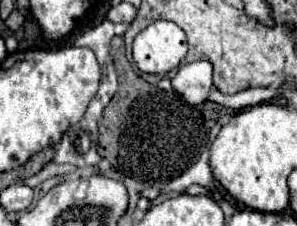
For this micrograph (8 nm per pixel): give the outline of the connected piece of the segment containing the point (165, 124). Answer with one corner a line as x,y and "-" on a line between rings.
121,36
111,40
111,58
119,76
119,90
109,102
109,108
105,108
99,124
101,156
107,158
117,172
151,186
175,182
175,190
185,190
191,184
215,190
209,162
195,162
195,158
213,144
211,124
205,124
199,106
189,106
175,92
163,92
157,86
151,88
141,80
125,58
125,42

